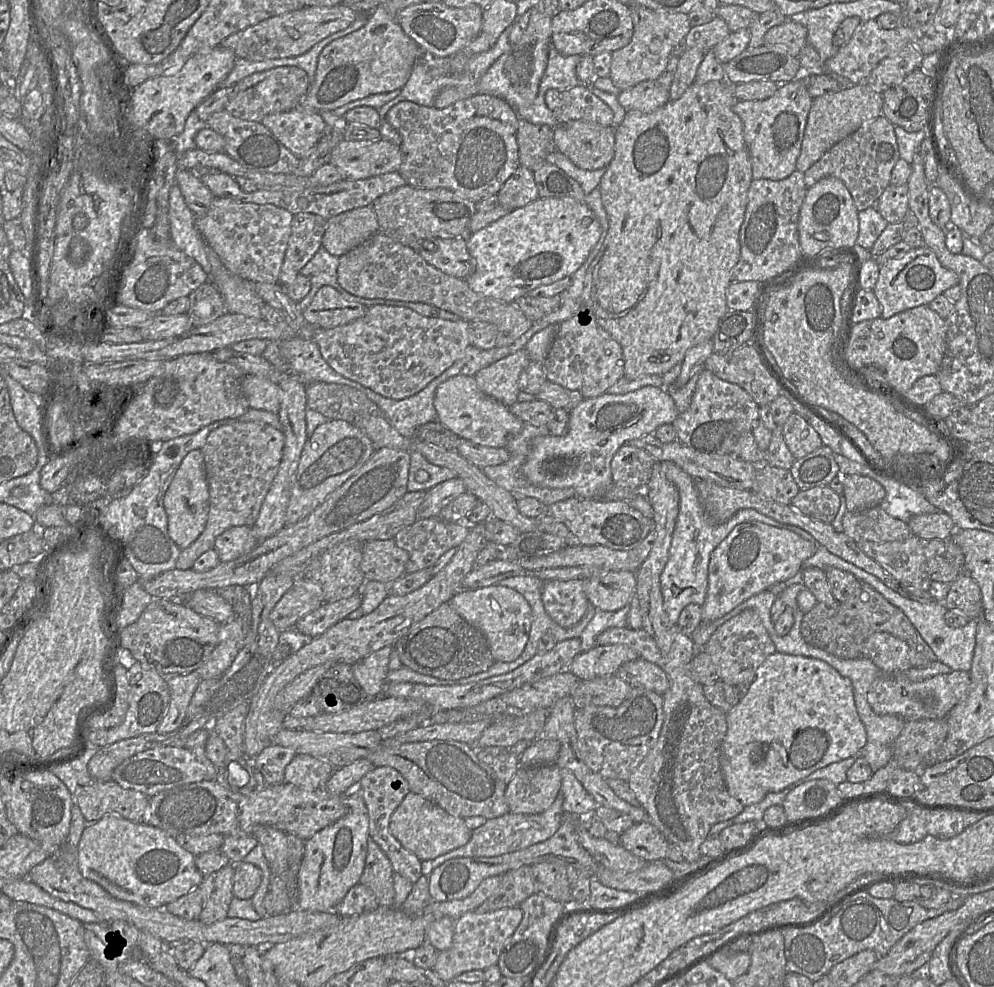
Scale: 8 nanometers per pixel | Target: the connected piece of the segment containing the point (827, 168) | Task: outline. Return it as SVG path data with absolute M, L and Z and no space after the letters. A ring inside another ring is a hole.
M881 115L835 144L805 171L805 185L808 189L825 177L838 178L848 188L857 210L863 211L871 207L890 185L891 172L899 159L894 125Z

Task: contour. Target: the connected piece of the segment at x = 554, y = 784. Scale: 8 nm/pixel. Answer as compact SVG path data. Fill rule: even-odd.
M555 764L521 766L505 790L510 813L539 814L546 811L554 803L561 785L560 769Z

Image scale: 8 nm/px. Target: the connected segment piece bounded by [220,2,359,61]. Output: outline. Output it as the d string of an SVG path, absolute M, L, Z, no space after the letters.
M342 2L332 7L304 6L233 33L222 40L220 46L232 50L237 58L251 61L294 57L303 54L327 36L345 29L358 15Z

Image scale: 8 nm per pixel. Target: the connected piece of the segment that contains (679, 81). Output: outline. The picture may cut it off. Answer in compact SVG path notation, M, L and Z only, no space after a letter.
M682 47L680 49L677 68L669 89L669 97L671 101L679 99L694 83L704 53L704 51L694 48Z

